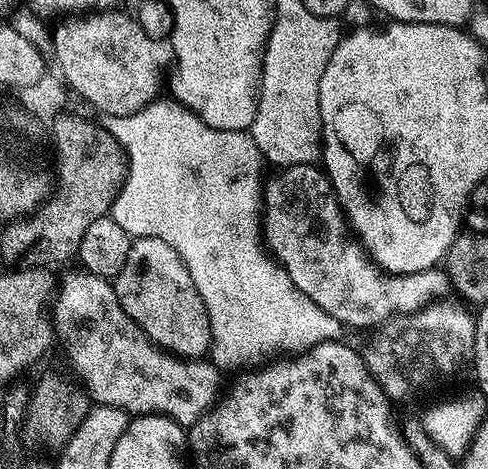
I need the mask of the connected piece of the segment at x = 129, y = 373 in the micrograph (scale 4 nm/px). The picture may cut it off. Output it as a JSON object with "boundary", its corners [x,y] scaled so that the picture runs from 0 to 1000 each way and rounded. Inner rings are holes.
{"boundary":[[[176,578],[137,582],[129,591],[129,684],[113,684],[109,719],[129,742],[160,819],[184,853],[199,864],[221,864],[256,874],[262,885],[324,881],[328,889],[355,893],[367,906],[387,910],[410,883],[443,857],[451,789],[424,765],[377,765],[344,753],[314,733],[248,655],[234,606],[221,593],[201,591]]]}

